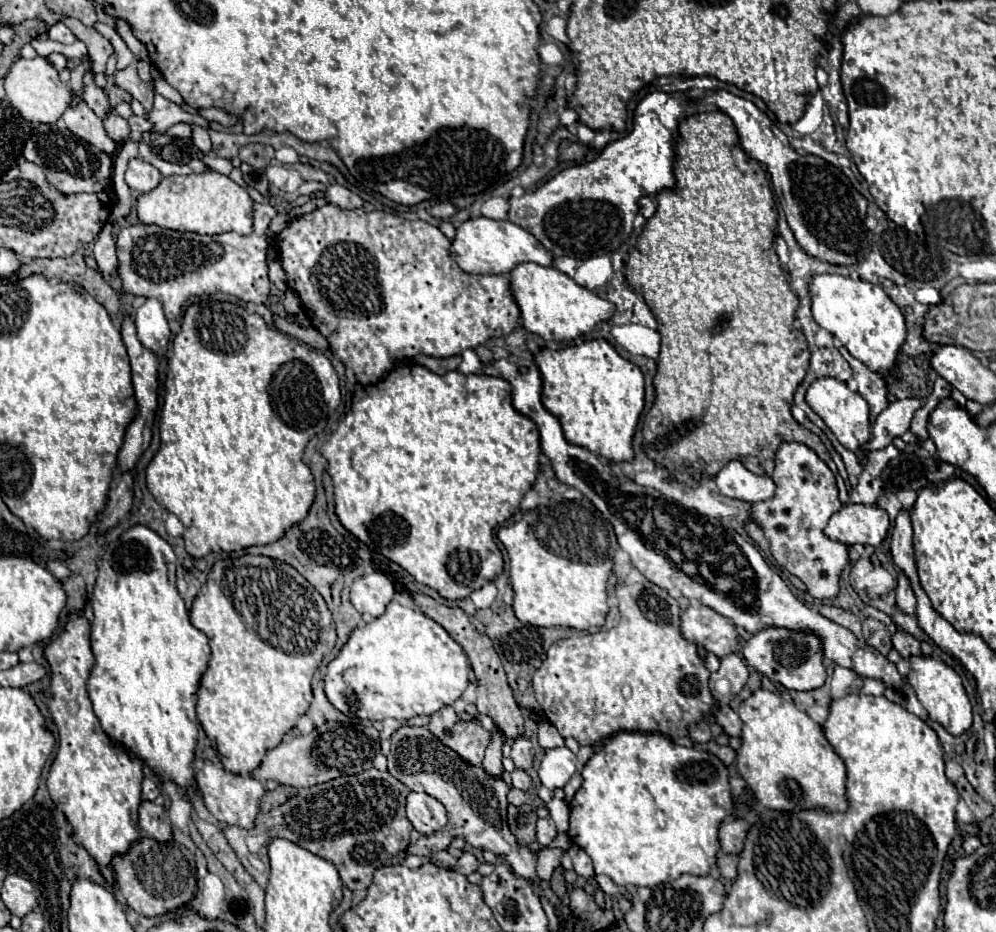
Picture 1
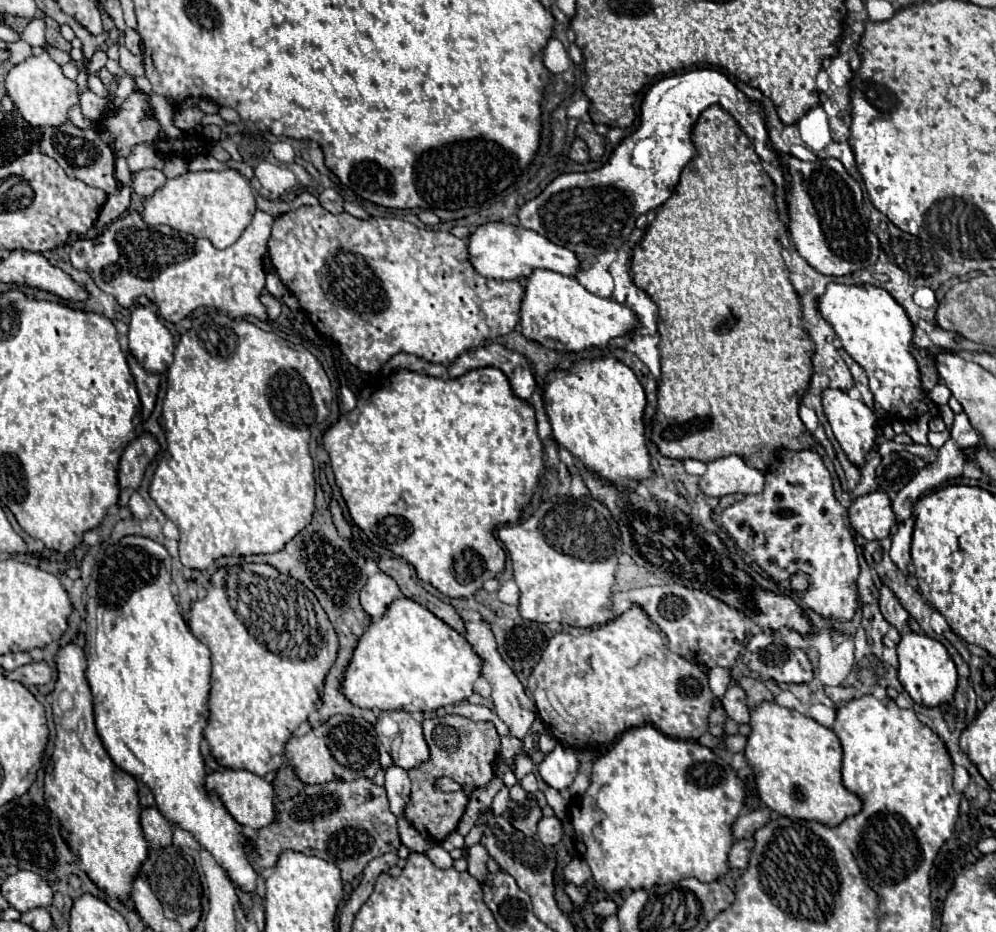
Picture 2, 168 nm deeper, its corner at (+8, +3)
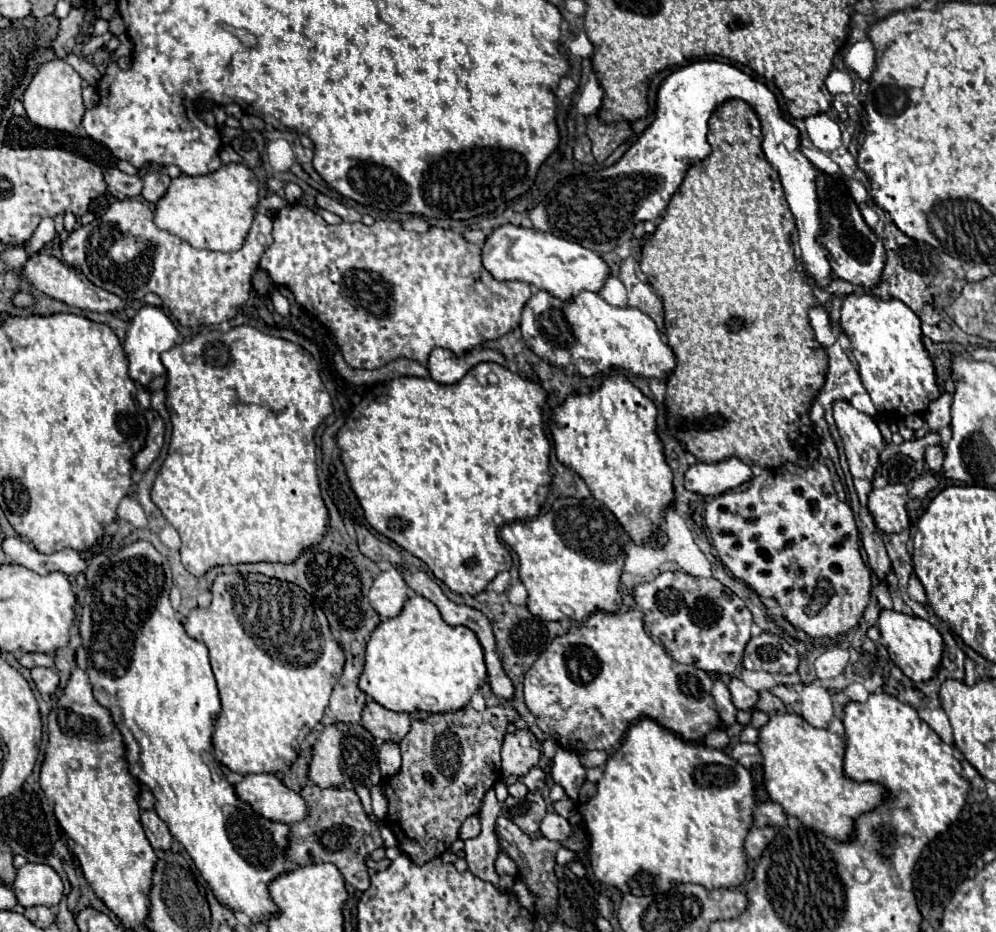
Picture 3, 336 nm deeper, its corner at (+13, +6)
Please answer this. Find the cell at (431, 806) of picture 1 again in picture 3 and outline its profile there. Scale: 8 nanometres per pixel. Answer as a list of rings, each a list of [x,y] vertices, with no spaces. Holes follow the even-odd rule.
[[[383,744],[379,752],[379,768],[381,776],[393,776],[397,768],[401,768],[401,756],[399,756],[399,746],[397,744]]]

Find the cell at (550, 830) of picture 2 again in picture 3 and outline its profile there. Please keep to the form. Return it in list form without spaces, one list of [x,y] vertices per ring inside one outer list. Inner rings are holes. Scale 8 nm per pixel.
[[[549,812],[543,822],[541,822],[541,834],[547,838],[547,840],[557,840],[557,842],[563,842],[569,834],[571,834],[571,826],[567,822],[567,818],[555,814],[555,812]]]

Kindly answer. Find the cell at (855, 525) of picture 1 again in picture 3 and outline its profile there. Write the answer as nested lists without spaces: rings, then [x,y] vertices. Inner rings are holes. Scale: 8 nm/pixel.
[[[889,484],[881,490],[871,490],[867,508],[879,532],[901,532],[909,524],[909,512],[905,508],[907,488],[903,484]]]

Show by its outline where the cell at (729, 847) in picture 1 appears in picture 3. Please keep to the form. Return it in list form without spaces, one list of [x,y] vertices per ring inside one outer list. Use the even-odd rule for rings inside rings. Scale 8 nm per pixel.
[[[771,800],[758,803],[753,812],[753,824],[757,828],[765,826],[785,826],[787,824],[787,814],[779,804]]]

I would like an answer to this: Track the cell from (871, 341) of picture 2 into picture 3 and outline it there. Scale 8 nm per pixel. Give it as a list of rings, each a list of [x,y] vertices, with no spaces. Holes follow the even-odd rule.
[[[847,294],[841,302],[839,326],[849,338],[849,350],[857,362],[861,382],[877,412],[891,412],[899,418],[909,414],[925,416],[929,404],[941,392],[935,382],[933,362],[921,342],[919,316],[895,298]]]

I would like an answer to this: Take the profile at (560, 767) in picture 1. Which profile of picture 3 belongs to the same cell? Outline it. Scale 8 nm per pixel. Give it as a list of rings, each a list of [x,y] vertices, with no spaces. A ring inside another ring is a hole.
[[[559,748],[557,754],[553,756],[553,760],[549,762],[549,774],[555,784],[563,786],[567,798],[577,802],[579,790],[581,790],[583,778],[585,778],[585,768],[581,766],[577,754],[571,750]]]

